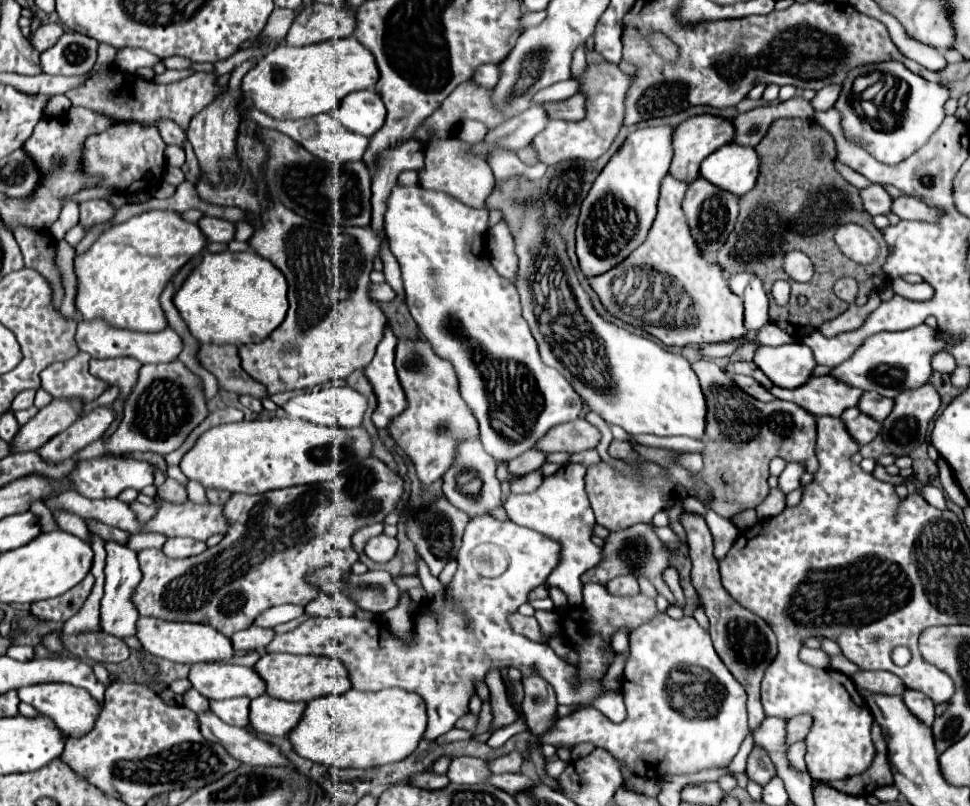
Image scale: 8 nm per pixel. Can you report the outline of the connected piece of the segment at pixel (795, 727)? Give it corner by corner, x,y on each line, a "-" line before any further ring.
796,716
788,722
786,726
786,746
798,742
798,740
804,740
804,736
808,734
808,728
812,724
812,718
810,716

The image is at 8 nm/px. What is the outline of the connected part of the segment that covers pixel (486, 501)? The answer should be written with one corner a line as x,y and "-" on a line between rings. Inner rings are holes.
480,440
462,444
458,460
444,476
442,490
444,490
446,498
450,500
450,504
454,504
458,510
466,512
470,518
490,514
494,508
502,506
502,498
500,498
502,494
500,494
500,482
496,478
496,466
494,466
494,462
490,462
490,456
482,450

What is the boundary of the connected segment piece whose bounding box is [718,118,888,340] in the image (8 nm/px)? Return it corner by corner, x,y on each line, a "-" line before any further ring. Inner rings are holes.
776,120
772,122
766,136
756,146
758,160
760,160
760,172
758,180
754,184
754,190
746,192
738,206
740,214
736,220
736,226
728,238
728,242
718,252
718,264
730,274
748,272
762,280
766,294
770,294
770,286
778,278
786,278
782,270
782,254
784,250
800,250
810,256
814,264
814,276
806,284
796,284
790,280
792,294
790,302
786,306
776,306
770,296
770,322
780,326
790,336
802,340
804,336
812,334
820,328
826,320
842,314
848,308
848,302
840,300
832,286
838,278
852,276
858,282
858,296
854,300
856,306
864,306
868,300
868,294
872,290
878,290
886,284
886,274
882,272
882,264
888,256
888,246
884,246
880,230
872,224
870,214
862,210
858,188
848,184
832,166
836,158
834,140
822,126
818,126
812,120
-
818,136
826,136
826,156
816,156
814,144
-
854,222
864,226
874,240
880,244
880,254
876,260
868,266
850,262
840,248
834,242
834,232
840,224
-
804,294
808,302
804,306
798,306
796,296

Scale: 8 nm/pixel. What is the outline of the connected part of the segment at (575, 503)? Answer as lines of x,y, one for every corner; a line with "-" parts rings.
566,464
558,468
552,476
546,476
542,486
530,494
510,494
504,502
508,518
514,524
532,528
550,540
560,544
560,562
550,572
546,584
548,588
556,586
568,596
570,608
582,606
582,582
580,576
600,562
600,548
592,544
592,526
594,526
594,512
590,508
586,490
584,490
584,476
586,468
582,464

